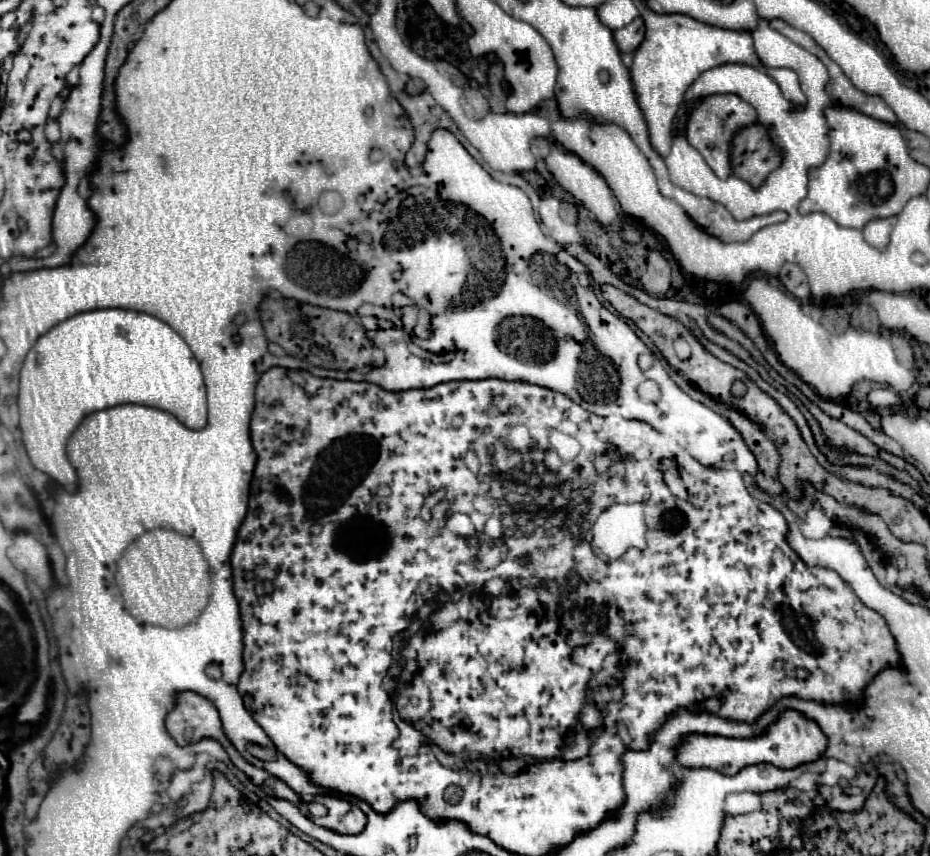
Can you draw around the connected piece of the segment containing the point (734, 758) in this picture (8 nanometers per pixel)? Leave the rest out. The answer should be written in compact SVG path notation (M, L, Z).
M786 710L766 734L750 740L722 738L722 736L688 736L678 748L678 764L686 768L712 768L722 774L734 776L750 764L774 764L776 768L796 768L808 762L816 762L826 752L826 736L816 722L808 720L800 712Z

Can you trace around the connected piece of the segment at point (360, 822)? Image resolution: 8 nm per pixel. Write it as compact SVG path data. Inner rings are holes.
M318 796L318 802L324 804L328 812L322 818L310 816L314 824L342 834L358 834L366 826L366 816L358 806L350 806L346 800L336 796Z

